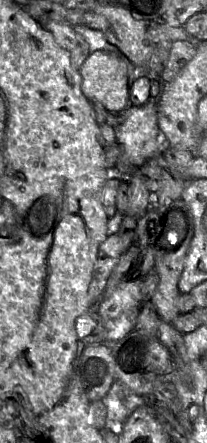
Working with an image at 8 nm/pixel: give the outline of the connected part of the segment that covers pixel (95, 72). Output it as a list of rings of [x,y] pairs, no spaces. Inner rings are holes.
[[[91,53],[79,71],[81,90],[89,102],[98,102],[111,113],[121,113],[132,106],[126,65],[114,53]]]

